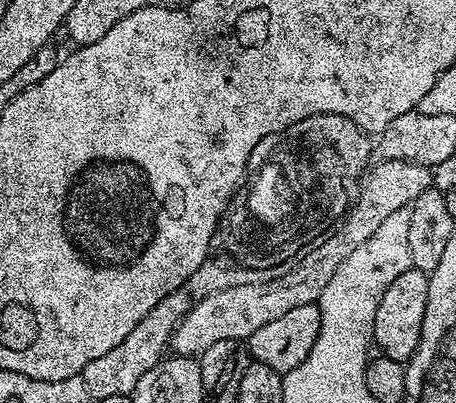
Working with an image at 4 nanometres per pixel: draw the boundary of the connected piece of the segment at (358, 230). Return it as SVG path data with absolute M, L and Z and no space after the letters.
M409 160L379 161L359 185L354 203L332 235L326 237L314 250L310 250L310 254L303 256L290 270L286 270L286 274L269 275L255 282L242 282L246 284L236 284L233 288L212 292L209 296L202 297L197 304L195 301L173 333L171 351L178 356L196 358L200 353L210 350L214 342L247 341L248 336L258 330L258 326L274 322L274 318L295 310L297 306L317 303L322 290L326 290L326 282L334 278L338 266L342 266L342 262L350 258L352 251L365 244L390 214L394 214L399 208L408 208L418 198L418 194L433 187L432 173L433 169L429 165L415 164Z

